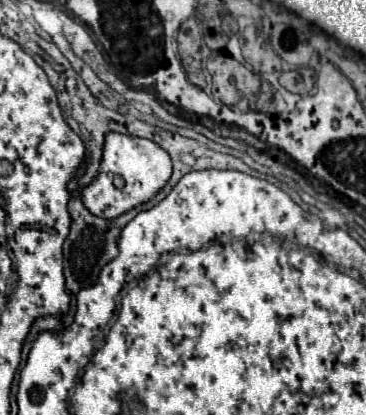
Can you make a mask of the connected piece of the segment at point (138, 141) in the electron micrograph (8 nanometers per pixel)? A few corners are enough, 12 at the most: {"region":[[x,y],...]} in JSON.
{"region":[[107,132],[99,174],[81,200],[117,218],[167,184],[159,144]]}

